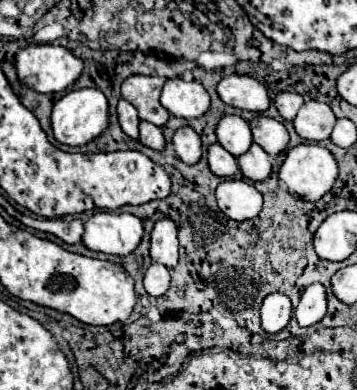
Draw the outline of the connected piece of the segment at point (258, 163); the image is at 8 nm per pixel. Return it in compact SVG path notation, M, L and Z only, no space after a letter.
M251 144L251 148L247 150L247 154L241 154L237 158L237 164L239 164L239 170L245 178L257 182L257 180L265 180L269 174L271 174L271 162L269 162L269 156L267 152L257 146L257 144Z

